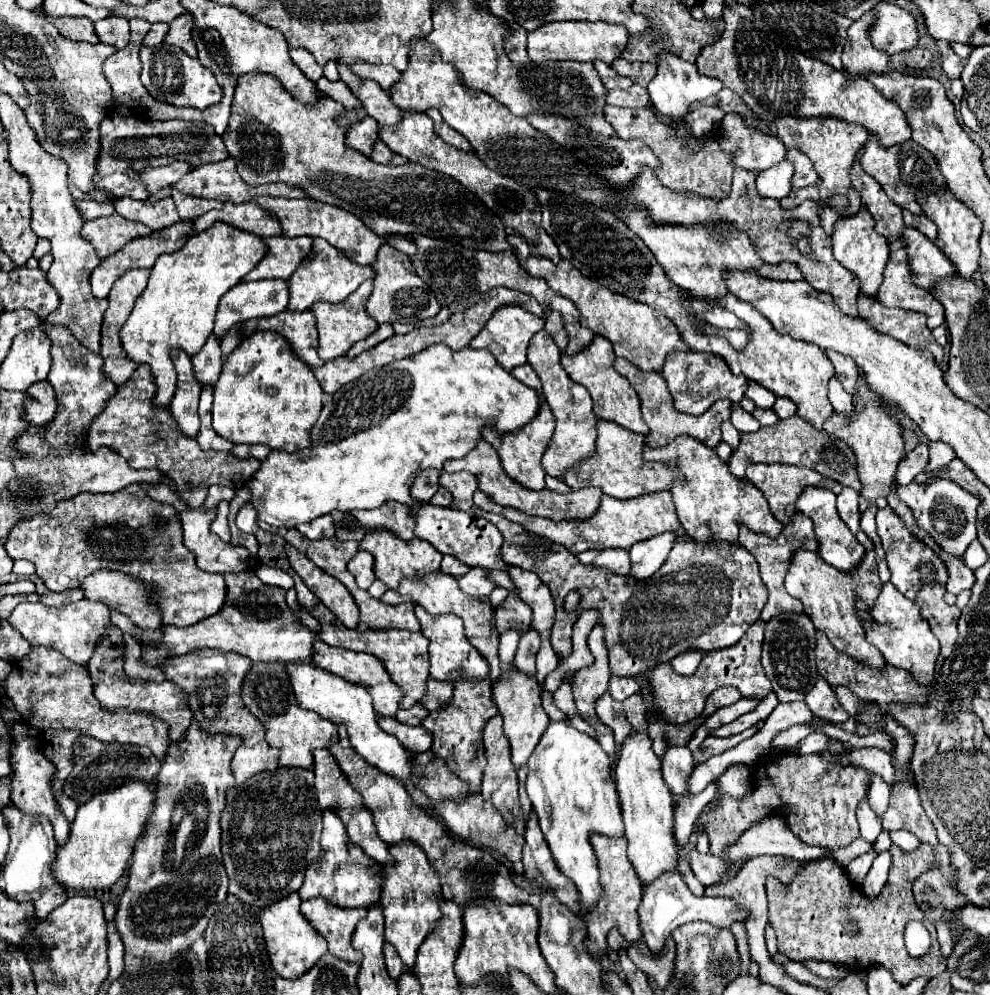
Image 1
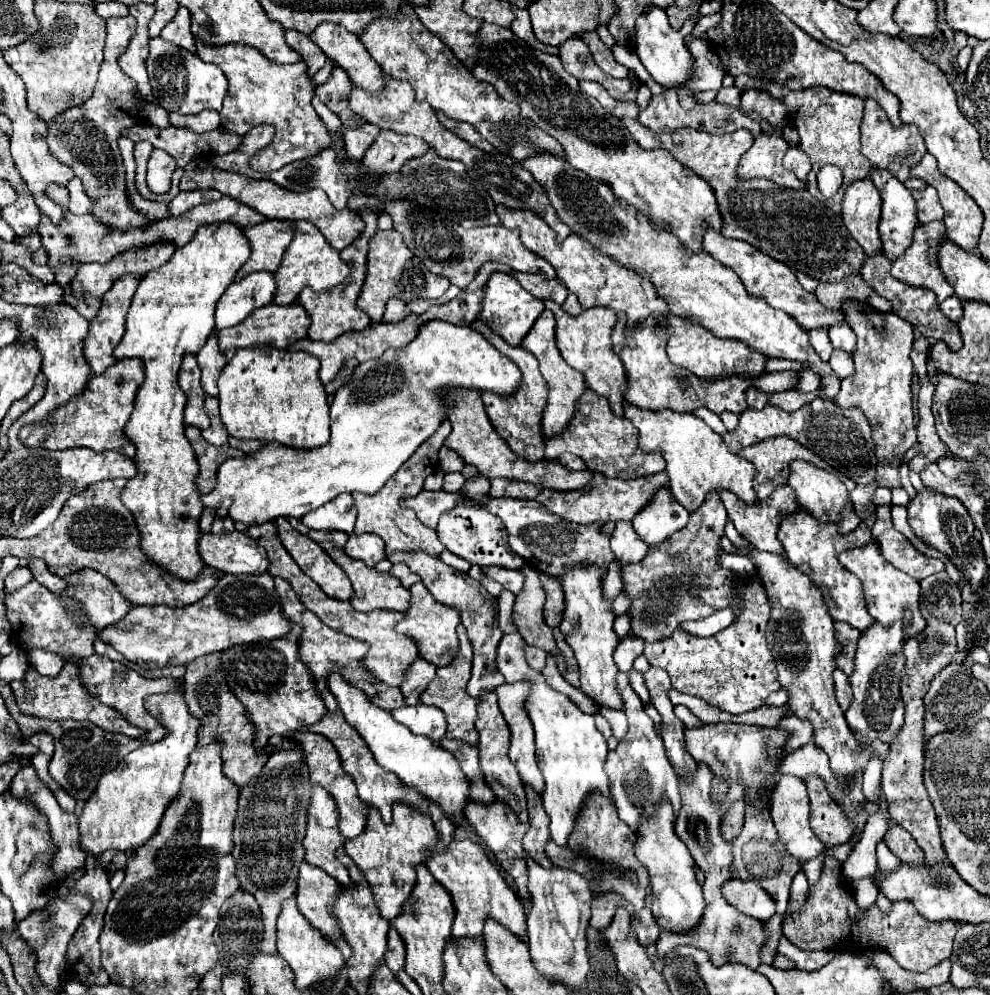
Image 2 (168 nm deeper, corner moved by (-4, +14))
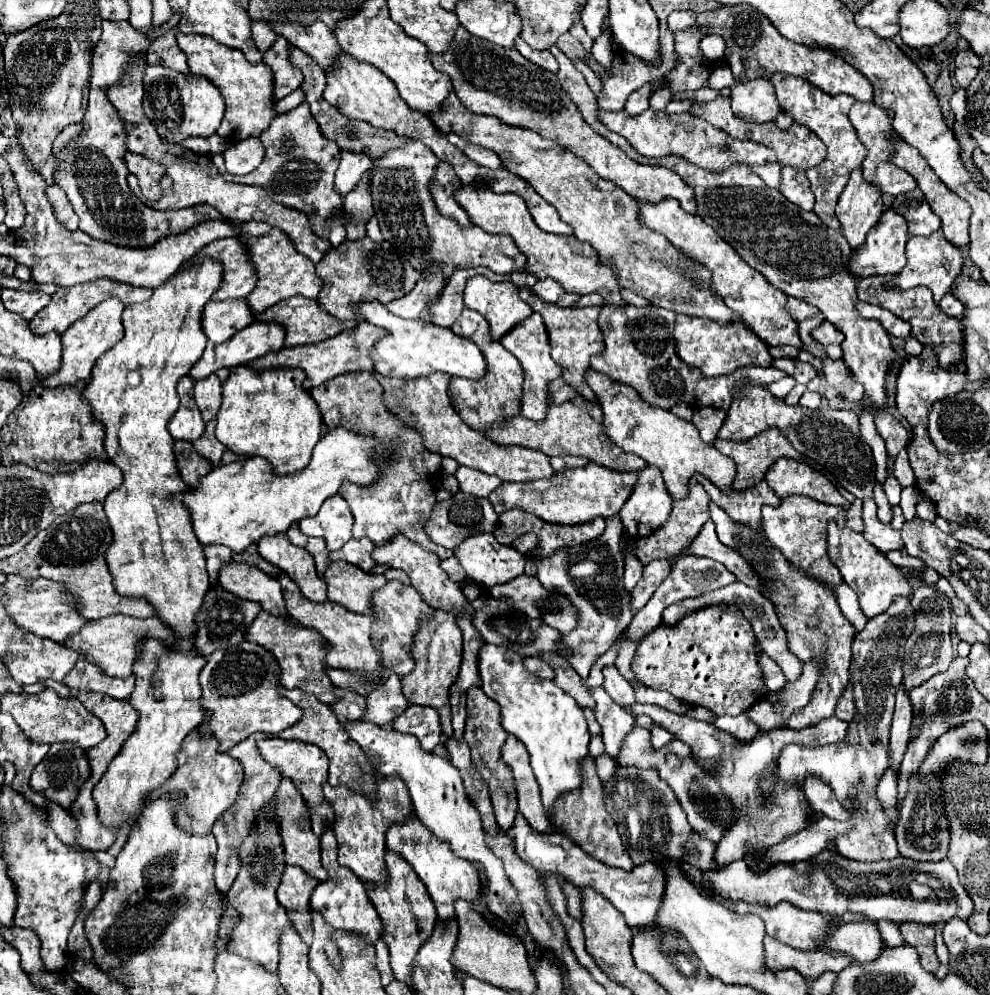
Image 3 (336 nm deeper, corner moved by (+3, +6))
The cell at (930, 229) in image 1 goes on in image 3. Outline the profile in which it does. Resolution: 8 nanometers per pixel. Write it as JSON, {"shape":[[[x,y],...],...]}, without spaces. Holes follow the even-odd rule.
{"shape":[[[918,188],[908,194],[898,194],[892,200],[892,206],[900,214],[904,214],[904,218],[908,220],[910,236],[916,236],[916,234],[930,236],[932,232],[936,232],[940,228],[940,218],[932,212],[924,194]]]}

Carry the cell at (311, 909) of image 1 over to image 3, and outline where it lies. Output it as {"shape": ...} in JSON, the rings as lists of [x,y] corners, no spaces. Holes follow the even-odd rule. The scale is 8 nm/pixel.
{"shape":[[[288,866],[278,886],[276,898],[280,900],[280,904],[284,904],[288,918],[292,920],[298,934],[306,934],[306,928],[312,928],[310,894],[316,888],[316,884],[316,878],[304,874],[300,866]]]}

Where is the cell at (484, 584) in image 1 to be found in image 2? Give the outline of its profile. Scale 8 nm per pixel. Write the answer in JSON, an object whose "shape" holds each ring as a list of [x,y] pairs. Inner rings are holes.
{"shape":[[[487,566],[483,568],[483,572],[487,576],[493,576],[493,570],[495,570],[495,580],[505,588],[505,590],[511,590],[513,594],[519,594],[521,588],[523,588],[523,572],[521,570],[503,570],[499,566]]]}

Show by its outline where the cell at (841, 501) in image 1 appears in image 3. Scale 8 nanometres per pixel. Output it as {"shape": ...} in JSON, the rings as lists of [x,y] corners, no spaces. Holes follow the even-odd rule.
{"shape":[[[872,498],[864,500],[864,504],[862,504],[862,520],[864,520],[862,536],[870,544],[874,544],[878,550],[882,550],[884,554],[888,554],[890,550],[904,548],[900,532],[894,530],[890,524],[878,522],[878,518],[876,518],[876,502]]]}

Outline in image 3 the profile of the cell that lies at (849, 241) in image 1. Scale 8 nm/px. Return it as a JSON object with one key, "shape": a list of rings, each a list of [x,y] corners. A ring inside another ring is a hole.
{"shape":[[[860,168],[854,170],[836,204],[836,218],[842,226],[842,234],[854,250],[866,242],[868,230],[880,220],[882,212],[884,202],[880,190],[864,182]]]}

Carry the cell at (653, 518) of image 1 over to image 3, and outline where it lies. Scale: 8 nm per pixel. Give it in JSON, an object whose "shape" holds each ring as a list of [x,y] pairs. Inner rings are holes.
{"shape":[[[588,464],[584,468],[566,470],[564,474],[556,474],[550,480],[536,480],[536,482],[502,482],[488,500],[492,502],[494,510],[500,514],[510,508],[522,508],[538,518],[554,524],[584,524],[592,518],[610,518],[620,512],[624,502],[630,498],[634,486],[638,482],[636,472],[614,472],[598,464]]]}

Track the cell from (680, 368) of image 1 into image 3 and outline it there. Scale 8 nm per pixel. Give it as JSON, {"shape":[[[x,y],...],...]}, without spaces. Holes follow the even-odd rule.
{"shape":[[[678,314],[676,328],[674,328],[674,340],[676,340],[678,358],[686,362],[688,366],[698,368],[704,376],[732,374],[734,370],[744,368],[744,366],[768,368],[772,362],[766,342],[758,338],[752,330],[744,328],[742,324],[740,326],[736,324],[716,326],[716,322],[708,322],[708,318],[692,318],[692,316]]]}

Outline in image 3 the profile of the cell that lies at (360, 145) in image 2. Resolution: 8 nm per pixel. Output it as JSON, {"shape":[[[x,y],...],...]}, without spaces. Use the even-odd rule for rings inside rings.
{"shape":[[[344,150],[340,166],[336,170],[336,188],[338,188],[338,192],[342,196],[348,194],[356,186],[360,176],[372,166],[372,162],[374,160],[370,156],[366,156],[366,154]]]}

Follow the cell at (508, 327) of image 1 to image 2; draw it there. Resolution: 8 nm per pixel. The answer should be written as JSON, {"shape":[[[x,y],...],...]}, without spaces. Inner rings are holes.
{"shape":[[[491,274],[491,278],[485,284],[485,296],[481,302],[481,320],[487,320],[493,328],[495,334],[499,334],[507,344],[511,346],[521,346],[521,340],[525,338],[525,334],[529,332],[529,328],[533,326],[533,322],[537,320],[537,316],[545,310],[543,300],[535,298],[533,294],[529,294],[527,290],[523,290],[523,286],[519,286],[519,282],[515,282],[515,278],[511,278],[509,274]]]}

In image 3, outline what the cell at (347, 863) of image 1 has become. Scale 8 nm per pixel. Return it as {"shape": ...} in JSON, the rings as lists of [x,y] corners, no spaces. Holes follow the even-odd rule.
{"shape":[[[282,778],[278,790],[278,810],[276,810],[276,818],[280,824],[280,832],[282,832],[282,840],[284,840],[284,850],[286,850],[286,864],[294,864],[300,866],[308,876],[318,878],[318,866],[320,864],[320,836],[316,836],[312,832],[312,824],[310,824],[310,814],[308,814],[308,804],[304,800],[304,796],[296,790],[296,786],[288,780]]]}

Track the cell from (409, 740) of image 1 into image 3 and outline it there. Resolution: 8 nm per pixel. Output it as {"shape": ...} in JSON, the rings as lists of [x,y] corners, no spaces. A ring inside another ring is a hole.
{"shape":[[[410,704],[406,712],[392,722],[392,728],[396,732],[414,734],[426,752],[430,752],[440,742],[442,736],[436,710],[426,706],[416,706],[416,704]]]}

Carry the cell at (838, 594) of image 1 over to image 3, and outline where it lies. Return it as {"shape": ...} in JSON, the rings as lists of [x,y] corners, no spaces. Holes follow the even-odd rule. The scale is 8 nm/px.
{"shape":[[[792,496],[792,498],[782,500],[782,504],[778,508],[764,506],[762,508],[762,524],[764,524],[764,534],[770,540],[770,544],[774,548],[778,548],[782,552],[782,556],[794,568],[810,574],[822,586],[834,590],[840,584],[844,584],[844,580],[842,580],[838,568],[832,566],[832,562],[826,556],[826,524],[828,524],[828,520],[848,520],[848,528],[854,530],[854,532],[860,532],[862,530],[860,510],[862,510],[860,500],[856,500],[852,504],[850,512],[846,512],[840,506],[820,504],[820,502],[816,502],[812,498],[806,498],[806,496]]]}

